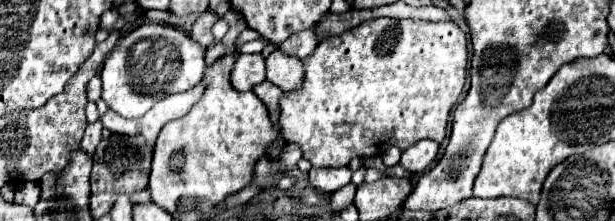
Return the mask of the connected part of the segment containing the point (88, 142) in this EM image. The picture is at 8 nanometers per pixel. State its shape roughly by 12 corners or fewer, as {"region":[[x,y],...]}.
{"region":[[101,122],[87,124],[81,150],[89,156],[101,142]]}

